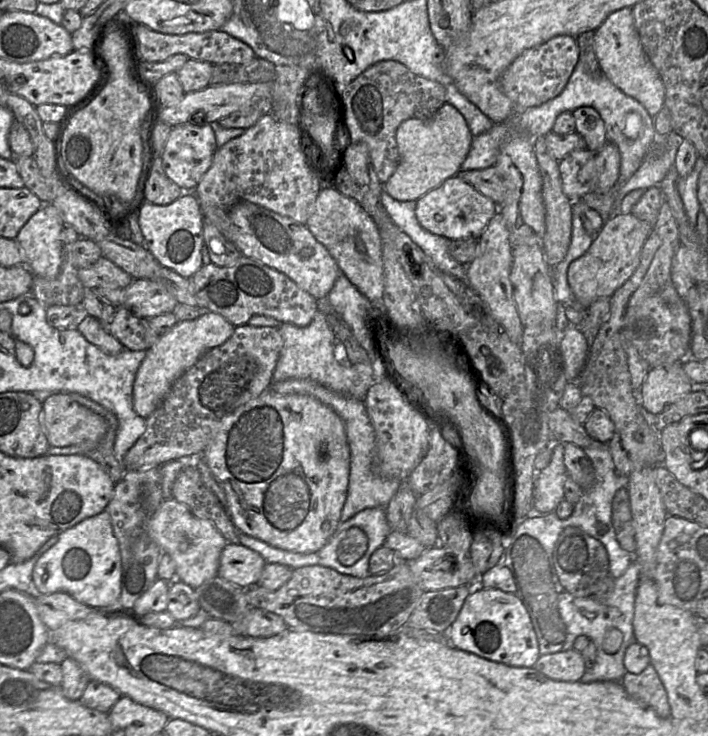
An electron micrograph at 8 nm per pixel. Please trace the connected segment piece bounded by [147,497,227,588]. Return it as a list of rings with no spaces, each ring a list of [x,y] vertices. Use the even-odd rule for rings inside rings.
[[[166,498],[147,523],[149,536],[168,553],[176,565],[176,579],[192,588],[218,576],[220,556],[227,544],[224,536],[206,519],[195,516],[182,502]]]

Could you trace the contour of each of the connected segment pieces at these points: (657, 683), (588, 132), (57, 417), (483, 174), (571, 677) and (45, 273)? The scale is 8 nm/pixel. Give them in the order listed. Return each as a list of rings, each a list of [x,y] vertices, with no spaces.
[[[652,664],[640,674],[626,672],[621,684],[631,697],[652,708],[660,717],[671,717],[666,689]]]
[[[580,107],[572,112],[576,124],[576,132],[587,144],[587,150],[599,152],[607,143],[604,121],[592,107]]]
[[[55,393],[43,402],[42,423],[51,447],[79,446],[95,449],[107,431],[106,420],[91,409],[75,401],[67,393]]]
[[[494,167],[481,170],[459,171],[458,175],[484,196],[494,201],[497,206],[505,199],[505,186]]]
[[[575,649],[540,656],[534,668],[550,679],[565,682],[580,681],[587,670],[581,652]]]
[[[44,204],[17,234],[15,240],[25,256],[25,266],[34,276],[55,278],[64,258],[60,234],[65,227],[58,209]]]

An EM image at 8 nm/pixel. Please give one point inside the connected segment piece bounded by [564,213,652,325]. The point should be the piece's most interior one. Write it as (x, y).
(613, 257)

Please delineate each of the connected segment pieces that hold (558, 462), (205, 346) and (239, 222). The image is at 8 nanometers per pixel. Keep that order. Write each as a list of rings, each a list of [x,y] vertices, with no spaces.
[[[553,443],[552,456],[548,466],[542,470],[533,483],[533,514],[547,514],[555,511],[564,500],[564,483],[568,473],[564,464],[564,444]]]
[[[202,311],[194,320],[178,321],[166,334],[146,351],[133,385],[133,407],[136,413],[148,418],[159,406],[173,383],[208,350],[225,343],[234,333],[235,327],[223,316]]]
[[[240,201],[235,204],[228,211],[228,216],[231,222],[232,243],[243,256],[260,261],[262,264],[285,274],[299,288],[309,293],[316,300],[326,301],[328,294],[340,275],[340,269],[328,250],[315,239],[306,225],[249,201]]]

